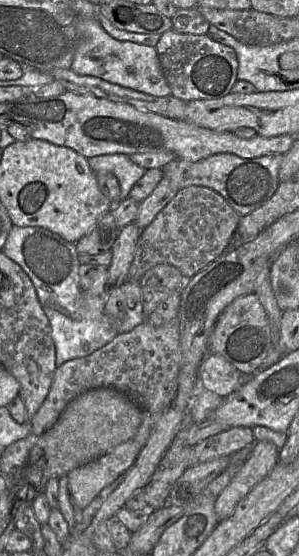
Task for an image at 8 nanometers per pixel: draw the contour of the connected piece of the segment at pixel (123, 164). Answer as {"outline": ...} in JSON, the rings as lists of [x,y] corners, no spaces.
{"outline":[[[122,153],[104,154],[88,158],[92,171],[99,173],[110,172],[114,174],[120,184],[120,196],[128,198],[133,185],[144,175],[146,169],[135,164],[130,156]]]}

